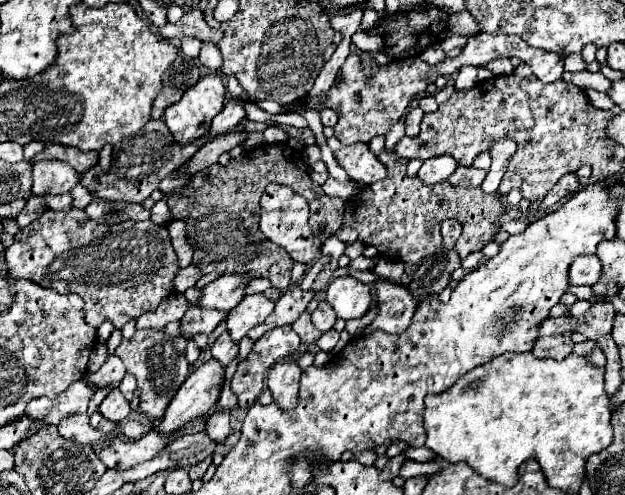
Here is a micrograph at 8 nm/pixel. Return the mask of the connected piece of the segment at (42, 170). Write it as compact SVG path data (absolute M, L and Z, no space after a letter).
M43 160L33 164L33 194L67 194L77 184L79 174L65 162Z

